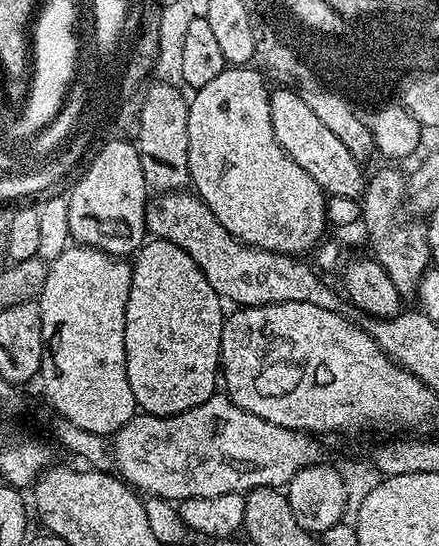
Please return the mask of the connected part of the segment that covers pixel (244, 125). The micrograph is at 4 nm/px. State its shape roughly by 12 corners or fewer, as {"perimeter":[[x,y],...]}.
{"perimeter":[[228,65],[188,103],[190,183],[250,247],[302,257],[328,196],[271,88]]}

